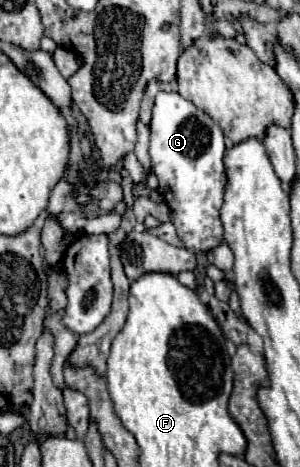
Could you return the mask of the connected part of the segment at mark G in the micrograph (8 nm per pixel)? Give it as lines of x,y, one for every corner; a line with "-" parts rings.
159,91
155,97
153,117
149,123
151,129
151,171
159,179
157,191
163,195
165,203
171,209
171,221
181,237
183,245
191,251
207,253
215,245
223,243
223,225
219,221
219,207
223,203
223,189
225,189
225,169
223,169
223,151
225,151
225,137
221,127
201,109
197,109
191,101
183,99
177,91

